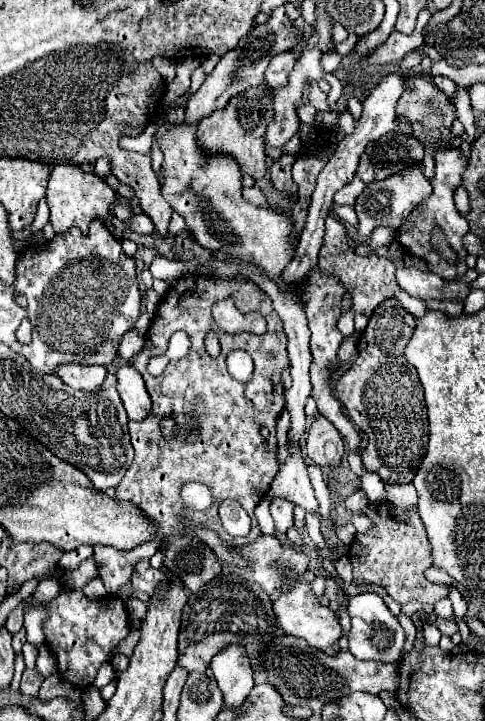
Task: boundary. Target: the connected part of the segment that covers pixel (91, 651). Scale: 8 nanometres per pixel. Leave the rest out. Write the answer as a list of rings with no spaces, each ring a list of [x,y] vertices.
[[[63,588],[47,606],[49,620],[45,622],[45,642],[57,658],[59,674],[79,688],[91,686],[99,666],[111,658],[111,650],[129,634],[129,614],[123,602],[117,596],[93,602],[81,590]]]

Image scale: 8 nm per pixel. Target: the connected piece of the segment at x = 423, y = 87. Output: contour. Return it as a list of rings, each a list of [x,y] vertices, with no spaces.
[[[409,78],[403,98],[399,98],[397,118],[407,118],[411,122],[421,122],[423,126],[449,128],[453,120],[457,120],[451,98],[437,90],[433,84],[421,78]]]

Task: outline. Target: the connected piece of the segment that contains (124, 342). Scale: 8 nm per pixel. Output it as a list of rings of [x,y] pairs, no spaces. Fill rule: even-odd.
[[[129,330],[127,334],[123,334],[123,338],[119,342],[119,358],[125,360],[125,362],[131,362],[131,358],[135,354],[139,354],[143,350],[143,346],[145,346],[143,336],[139,336],[137,332]]]

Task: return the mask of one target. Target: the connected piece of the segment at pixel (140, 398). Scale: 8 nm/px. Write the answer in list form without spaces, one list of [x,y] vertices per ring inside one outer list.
[[[129,364],[121,366],[115,376],[119,378],[119,394],[129,420],[145,420],[151,414],[151,398],[145,390],[143,376]]]

